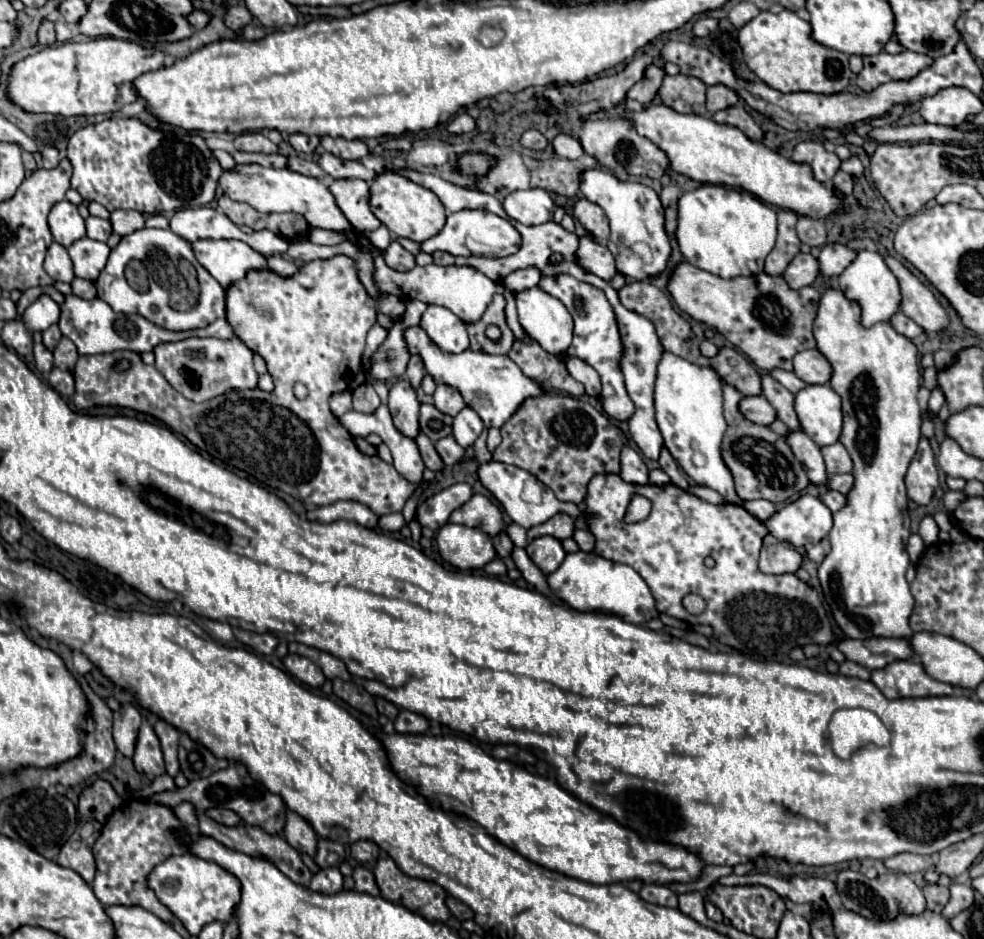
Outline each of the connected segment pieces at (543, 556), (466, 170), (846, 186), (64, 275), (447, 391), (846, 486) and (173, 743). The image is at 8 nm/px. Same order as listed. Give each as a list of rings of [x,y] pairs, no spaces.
[[[548,535],[534,539],[534,541],[526,547],[526,553],[528,553],[528,557],[536,563],[536,567],[538,567],[544,575],[556,571],[558,565],[560,565],[560,563],[564,561],[564,557],[566,557],[566,553],[564,553],[564,549],[562,549],[562,543],[560,543],[558,539],[554,539],[554,537],[548,537]]]
[[[464,153],[458,157],[458,169],[462,175],[466,177],[484,177],[490,167],[494,167],[496,159],[492,155],[484,155],[484,153]]]
[[[838,171],[838,173],[834,175],[832,183],[834,183],[836,193],[840,193],[840,195],[852,195],[852,185],[854,185],[854,181],[852,181],[850,175],[844,175],[844,171]]]
[[[52,241],[52,245],[50,245],[48,251],[46,251],[44,269],[46,269],[46,273],[48,273],[54,281],[70,283],[70,281],[74,279],[70,255],[68,255],[68,251],[66,251],[60,243],[56,243],[56,241]]]
[[[438,385],[432,397],[434,397],[434,407],[440,409],[442,413],[450,415],[450,417],[458,415],[460,409],[466,407],[460,391],[456,391],[456,389],[450,387],[450,385]]]
[[[850,473],[848,475],[830,475],[828,481],[826,481],[826,487],[836,489],[840,493],[846,493],[852,487],[852,475]]]
[[[156,721],[154,731],[156,731],[158,739],[160,739],[162,753],[164,753],[164,759],[166,759],[166,774],[174,778],[180,771],[178,761],[180,732],[176,731],[172,725],[164,723],[164,721]]]

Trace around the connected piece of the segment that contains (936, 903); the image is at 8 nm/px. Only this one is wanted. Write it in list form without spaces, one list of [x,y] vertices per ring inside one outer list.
[[[926,883],[922,891],[924,891],[924,897],[928,901],[928,909],[936,911],[936,913],[940,913],[944,909],[944,905],[948,903],[948,899],[950,899],[950,891],[944,885],[930,885],[930,883]]]

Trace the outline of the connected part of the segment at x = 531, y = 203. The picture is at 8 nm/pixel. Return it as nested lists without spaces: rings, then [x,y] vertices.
[[[526,189],[526,191],[514,191],[504,199],[504,209],[508,217],[522,225],[542,225],[546,221],[552,221],[554,215],[554,201],[544,189]]]

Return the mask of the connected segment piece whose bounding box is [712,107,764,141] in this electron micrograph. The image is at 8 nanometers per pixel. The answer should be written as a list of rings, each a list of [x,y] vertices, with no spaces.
[[[728,107],[724,111],[718,111],[718,113],[712,115],[712,121],[738,127],[752,141],[762,141],[764,139],[762,129],[756,125],[756,121],[750,117],[750,113],[744,107]]]

